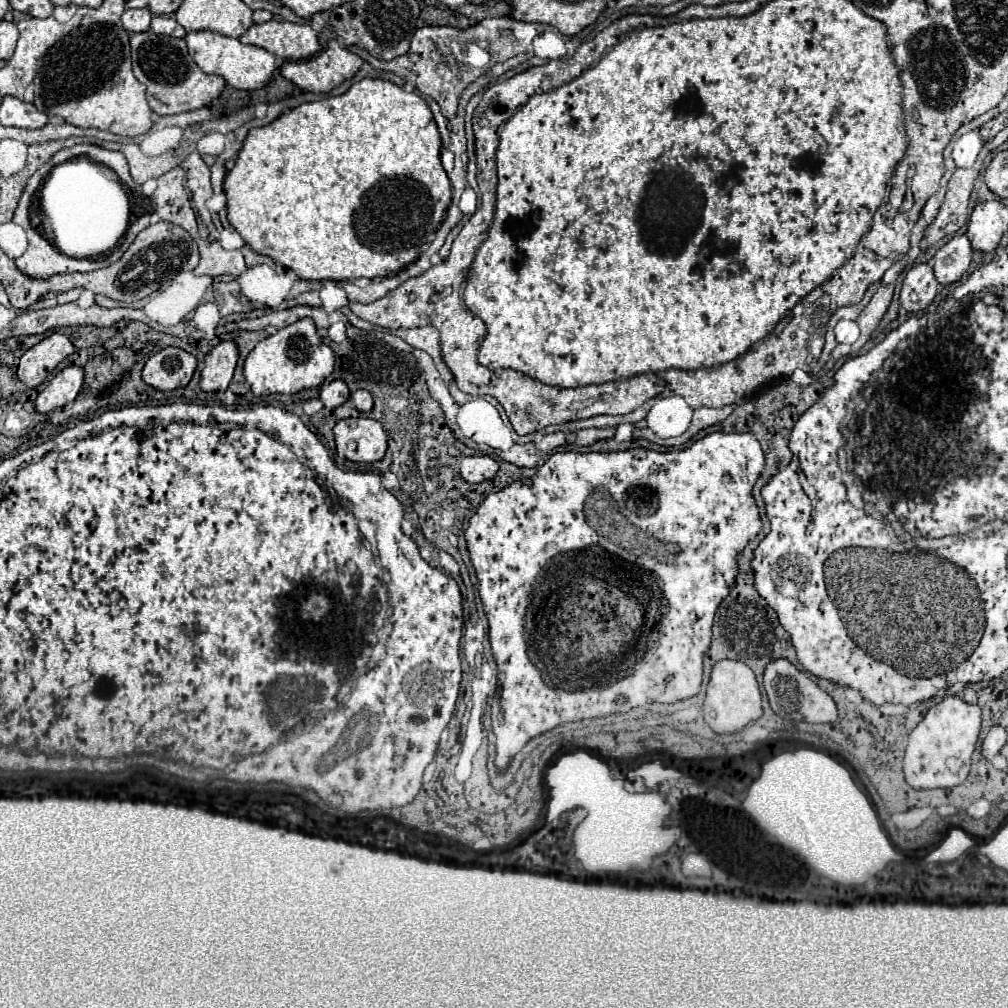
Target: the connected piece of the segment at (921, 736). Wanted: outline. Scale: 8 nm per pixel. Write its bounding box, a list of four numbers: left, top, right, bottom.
[904,696,982,790]

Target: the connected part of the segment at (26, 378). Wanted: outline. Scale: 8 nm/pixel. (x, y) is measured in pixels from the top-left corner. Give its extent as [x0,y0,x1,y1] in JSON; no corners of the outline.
[16,332,74,388]

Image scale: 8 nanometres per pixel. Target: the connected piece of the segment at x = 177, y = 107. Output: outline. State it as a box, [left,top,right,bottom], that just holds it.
[130,30,226,116]

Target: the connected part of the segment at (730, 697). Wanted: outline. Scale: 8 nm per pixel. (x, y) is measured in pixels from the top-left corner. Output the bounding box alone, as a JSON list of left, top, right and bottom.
[704,660,762,734]

